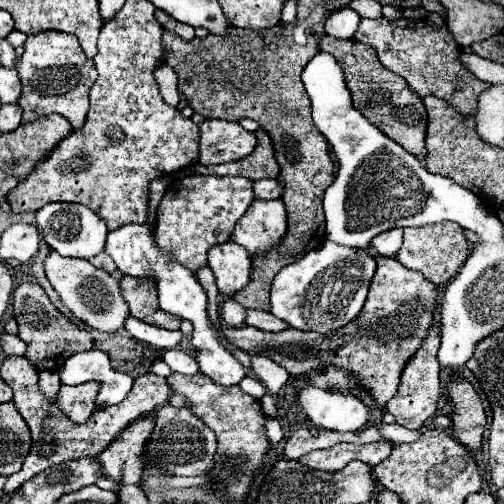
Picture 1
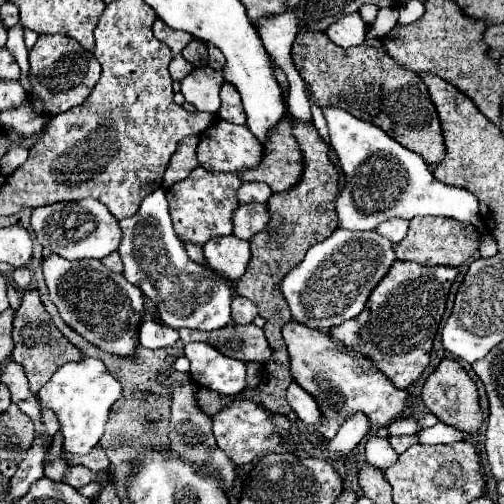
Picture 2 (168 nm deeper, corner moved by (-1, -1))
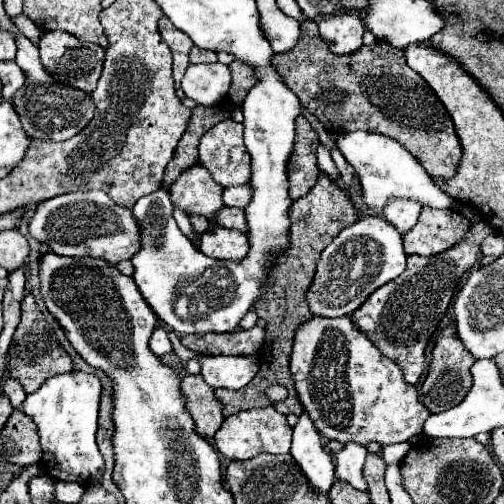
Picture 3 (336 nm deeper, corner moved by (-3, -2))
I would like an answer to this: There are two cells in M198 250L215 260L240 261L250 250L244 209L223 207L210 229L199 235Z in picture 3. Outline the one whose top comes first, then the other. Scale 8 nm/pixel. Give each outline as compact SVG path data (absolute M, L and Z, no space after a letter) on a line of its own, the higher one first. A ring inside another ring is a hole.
M223 207L216 215L212 224L218 224L222 227L240 231L247 234L247 221L244 209L237 207Z
M218 224L199 235L197 246L204 255L225 261L240 261L250 250L247 234Z

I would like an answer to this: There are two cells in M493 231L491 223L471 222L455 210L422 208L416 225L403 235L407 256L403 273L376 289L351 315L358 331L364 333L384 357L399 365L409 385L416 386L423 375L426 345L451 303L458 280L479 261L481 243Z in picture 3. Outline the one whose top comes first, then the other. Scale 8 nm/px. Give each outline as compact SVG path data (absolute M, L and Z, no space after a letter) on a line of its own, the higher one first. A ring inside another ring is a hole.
M422 208L416 225L403 235L406 256L431 257L446 252L462 242L472 230L473 222L461 212Z
M479 220L473 222L472 230L462 242L446 252L431 257L407 256L407 265L401 276L376 289L351 315L358 331L364 333L384 357L399 365L409 385L416 386L423 375L426 345L451 303L458 280L479 261L481 243L493 231L491 223Z

